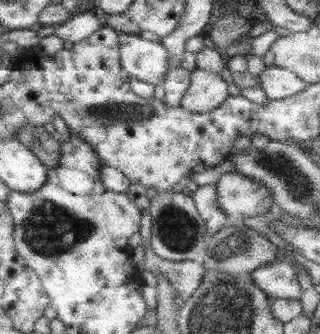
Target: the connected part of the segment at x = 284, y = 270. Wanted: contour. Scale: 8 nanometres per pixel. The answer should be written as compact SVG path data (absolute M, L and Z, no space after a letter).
M275 261L259 266L251 273L255 283L273 299L300 300L303 288L294 264Z

